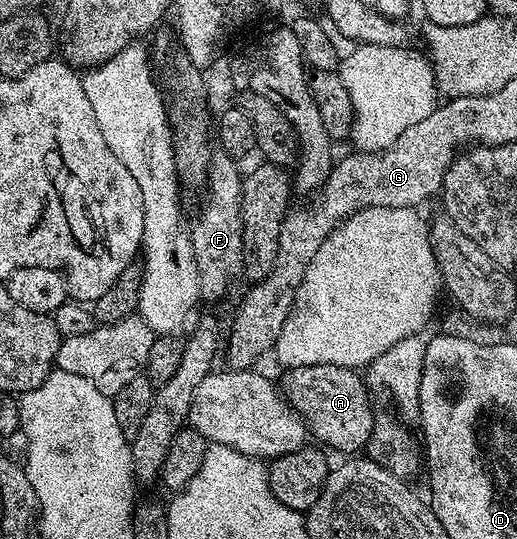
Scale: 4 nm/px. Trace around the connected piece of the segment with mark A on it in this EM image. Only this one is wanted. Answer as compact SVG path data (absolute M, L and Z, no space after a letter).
M307 364L290 368L284 374L284 399L305 419L314 441L322 440L317 442L330 444L337 452L345 452L341 454L357 454L360 448L361 451L368 449L375 407L369 401L370 385L360 371L340 368L337 364Z

